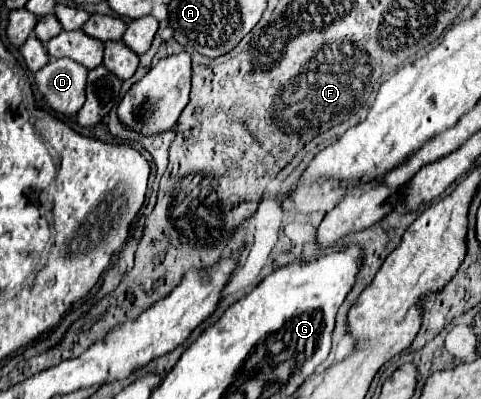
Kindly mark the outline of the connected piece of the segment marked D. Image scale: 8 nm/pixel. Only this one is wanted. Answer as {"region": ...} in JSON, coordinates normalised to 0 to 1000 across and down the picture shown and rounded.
{"region":[[[102,150],[73,185],[81,231],[89,236],[98,271],[114,286],[156,291],[177,256],[181,180],[185,175],[173,170],[173,160],[156,160],[156,150]]]}

